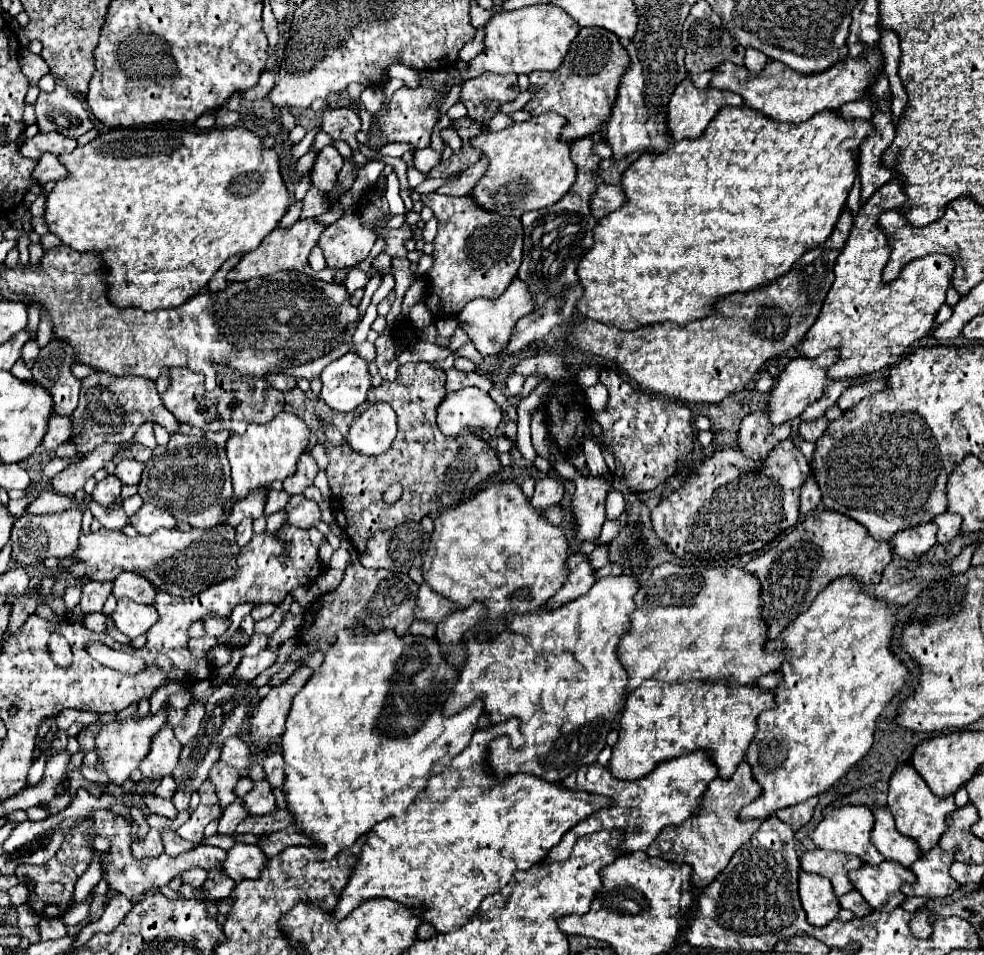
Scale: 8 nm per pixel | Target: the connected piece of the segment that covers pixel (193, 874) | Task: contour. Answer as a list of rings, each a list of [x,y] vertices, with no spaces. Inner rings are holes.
[[[189,869],[185,875],[181,875],[181,881],[191,885],[191,887],[201,887],[207,879],[207,871],[203,869]]]

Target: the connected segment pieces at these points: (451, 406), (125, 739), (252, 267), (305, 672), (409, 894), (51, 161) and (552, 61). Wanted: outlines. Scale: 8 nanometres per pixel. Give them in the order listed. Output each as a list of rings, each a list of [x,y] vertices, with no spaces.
[[[465,387],[461,391],[447,393],[445,401],[441,401],[441,405],[437,407],[437,425],[441,433],[445,433],[447,437],[457,437],[463,433],[463,429],[467,431],[497,429],[497,425],[501,423],[501,417],[503,417],[503,411],[499,409],[499,405],[485,391],[477,387]]]
[[[165,707],[157,713],[157,715],[147,715],[139,721],[133,721],[131,717],[127,721],[113,721],[113,723],[105,723],[101,725],[99,733],[95,735],[95,751],[99,755],[99,761],[103,763],[105,767],[105,773],[107,777],[111,779],[111,783],[115,785],[123,785],[129,775],[139,767],[139,763],[145,759],[145,755],[149,753],[149,747],[151,747],[151,739],[153,735],[165,725]]]
[[[301,219],[297,221],[293,227],[289,229],[273,229],[273,233],[269,233],[269,237],[265,237],[265,241],[261,241],[261,245],[253,251],[253,253],[245,253],[243,259],[227,273],[227,283],[237,283],[237,281],[249,281],[253,277],[267,277],[267,275],[273,275],[281,269],[285,271],[297,271],[297,273],[305,273],[317,281],[333,281],[335,277],[335,271],[331,269],[323,269],[323,271],[313,271],[307,263],[307,257],[309,257],[309,251],[317,245],[319,241],[319,235],[325,227],[319,225],[315,219]]]
[[[301,667],[299,671],[295,671],[287,683],[273,687],[269,695],[259,703],[255,713],[249,717],[249,737],[257,749],[267,751],[283,735],[291,701],[307,683],[311,673],[313,669],[309,667]]]
[[[509,719],[475,731],[471,743],[451,761],[451,765],[441,769],[441,777],[431,777],[427,781],[425,793],[419,793],[403,815],[385,819],[367,833],[361,857],[355,863],[347,885],[341,891],[339,905],[333,911],[337,921],[345,919],[355,907],[369,899],[387,897],[409,909],[417,909],[419,917],[431,923],[439,933],[459,929],[467,917],[477,913],[481,899],[503,889],[515,871],[525,871],[543,861],[551,847],[555,847],[573,825],[587,819],[597,809],[611,805],[611,801],[601,795],[569,791],[561,783],[549,783],[527,773],[517,773],[503,781],[493,777],[485,769],[485,757],[491,739],[499,735],[521,737],[519,721]]]
[[[43,153],[37,161],[37,167],[33,169],[33,179],[41,185],[41,191],[43,191],[43,185],[49,183],[49,181],[57,181],[61,177],[67,175],[67,169],[61,167],[59,159],[53,155],[53,153]]]
[[[551,3],[529,5],[515,11],[499,11],[489,19],[485,27],[483,51],[473,61],[469,61],[465,71],[461,71],[459,67],[453,67],[449,71],[449,79],[441,89],[441,101],[447,97],[453,85],[461,85],[463,81],[479,77],[481,73],[515,73],[515,75],[525,73],[527,75],[537,69],[557,71],[577,33],[579,33],[579,25],[571,21],[571,17],[563,9],[557,9]]]

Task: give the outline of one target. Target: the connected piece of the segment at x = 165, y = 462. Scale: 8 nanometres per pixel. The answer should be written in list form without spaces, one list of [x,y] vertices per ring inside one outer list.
[[[175,433],[165,447],[155,447],[139,483],[139,495],[145,503],[153,503],[173,513],[177,521],[187,521],[195,529],[211,529],[223,515],[223,505],[231,497],[231,477],[225,449],[205,437],[189,437]]]

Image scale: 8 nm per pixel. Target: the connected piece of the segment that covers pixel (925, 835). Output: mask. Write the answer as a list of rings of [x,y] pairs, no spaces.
[[[903,765],[897,767],[897,771],[893,773],[891,781],[889,781],[889,809],[895,815],[895,825],[897,831],[905,837],[911,837],[917,841],[921,855],[925,855],[929,849],[933,849],[941,835],[947,829],[947,815],[951,815],[957,807],[953,803],[953,797],[945,797],[939,799],[937,795],[933,795],[933,791],[927,787],[927,783],[921,779],[921,775],[911,767],[911,765]]]

